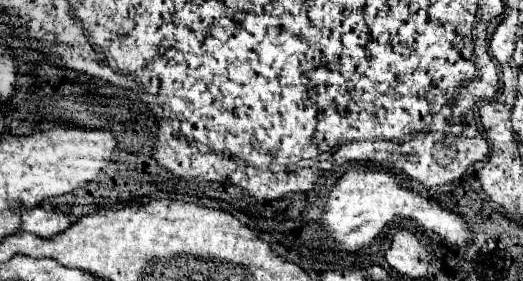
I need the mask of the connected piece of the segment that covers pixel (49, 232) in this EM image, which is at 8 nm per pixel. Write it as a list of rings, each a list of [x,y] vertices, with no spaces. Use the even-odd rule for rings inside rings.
[[[28,209],[22,211],[22,231],[34,233],[38,237],[54,237],[56,233],[64,233],[72,225],[70,217],[56,209]]]

